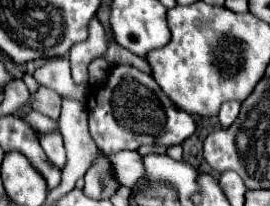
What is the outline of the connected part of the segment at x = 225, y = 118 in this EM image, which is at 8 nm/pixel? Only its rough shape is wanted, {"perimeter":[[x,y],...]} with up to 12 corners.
{"perimeter":[[239,101],[221,105],[219,123],[229,127],[237,119]]}

